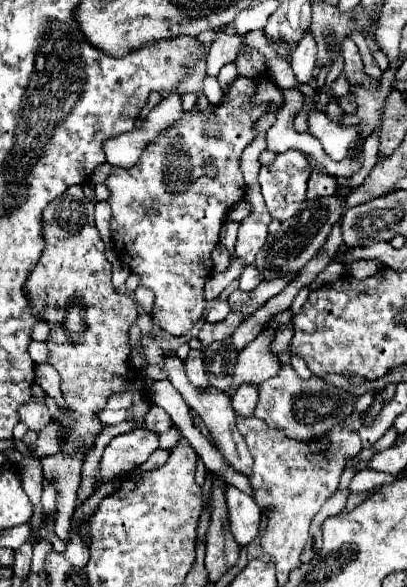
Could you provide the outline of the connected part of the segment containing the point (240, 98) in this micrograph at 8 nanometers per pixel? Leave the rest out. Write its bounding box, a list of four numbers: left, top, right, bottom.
[105,77,269,337]

